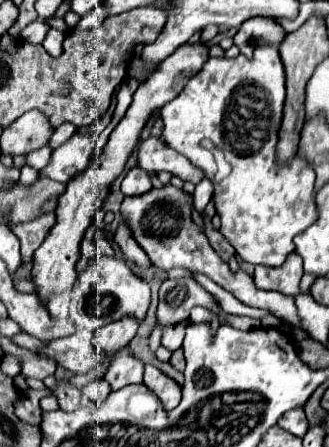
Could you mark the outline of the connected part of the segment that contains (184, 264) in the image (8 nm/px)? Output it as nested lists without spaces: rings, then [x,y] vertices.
[[[163,184],[161,188],[151,188],[147,194],[127,196],[121,202],[121,216],[125,218],[125,224],[129,226],[137,244],[147,252],[153,266],[161,270],[187,268],[191,272],[205,274],[213,282],[229,290],[243,304],[255,306],[255,308],[267,308],[277,318],[287,320],[291,326],[299,326],[299,316],[297,316],[293,296],[285,296],[281,292],[257,290],[257,286],[253,284],[253,278],[245,274],[243,270],[239,270],[237,274],[231,274],[229,264],[219,258],[219,254],[209,244],[209,238],[205,236],[205,232],[193,222],[191,210],[193,210],[193,194],[187,194],[185,190],[175,188],[171,184]]]

